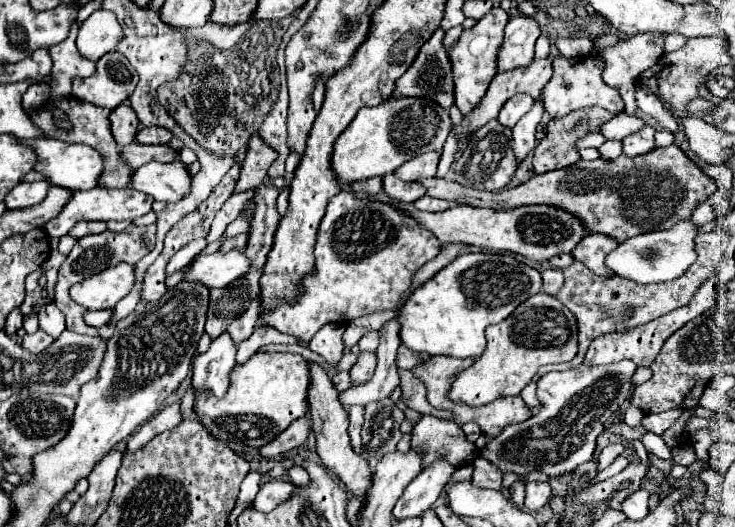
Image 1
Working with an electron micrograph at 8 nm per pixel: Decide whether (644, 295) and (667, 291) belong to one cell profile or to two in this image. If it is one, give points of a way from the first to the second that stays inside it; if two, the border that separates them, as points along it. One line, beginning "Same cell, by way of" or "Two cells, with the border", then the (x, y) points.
Same cell, by way of (655, 288)

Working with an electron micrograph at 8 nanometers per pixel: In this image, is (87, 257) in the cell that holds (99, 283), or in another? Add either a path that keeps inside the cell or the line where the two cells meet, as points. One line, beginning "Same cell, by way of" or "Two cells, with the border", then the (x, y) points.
Two cells, with the border (89, 311), (72, 300), (70, 288), (93, 276), (95, 273), (100, 273), (102, 270), (118, 265), (120, 262), (135, 265)

